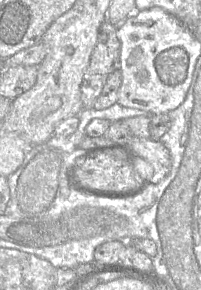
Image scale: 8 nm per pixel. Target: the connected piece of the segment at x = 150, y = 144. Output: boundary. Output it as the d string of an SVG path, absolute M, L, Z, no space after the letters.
M133 137L130 144L126 144L135 157L144 159L152 166L153 176L148 183L157 184L168 175L171 168L171 157L167 148L160 141Z

